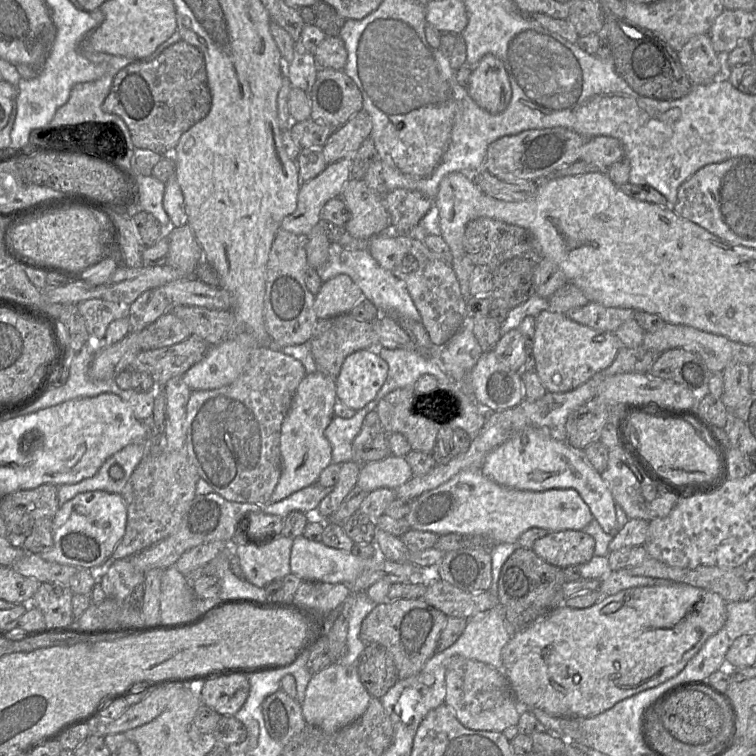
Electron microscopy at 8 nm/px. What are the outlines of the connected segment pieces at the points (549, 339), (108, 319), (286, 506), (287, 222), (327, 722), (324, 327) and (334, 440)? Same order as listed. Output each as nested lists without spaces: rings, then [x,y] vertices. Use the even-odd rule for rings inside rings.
[[[548,309],[539,313],[535,320],[532,347],[535,372],[547,392],[562,393],[576,389],[594,374],[610,366],[622,347],[614,333],[579,324],[564,313]]]
[[[102,299],[81,301],[77,304],[77,308],[85,320],[91,345],[103,343],[111,322],[124,317],[129,318],[129,305]]]
[[[315,483],[291,494],[279,502],[267,503],[262,512],[282,518],[285,518],[294,511],[300,511],[313,516],[316,514],[316,510],[322,499],[331,493],[332,490],[333,487],[323,487]]]
[[[346,157],[326,165],[315,178],[302,183],[297,196],[297,207],[282,220],[280,229],[300,237],[307,236],[318,225],[326,202],[340,197],[343,187],[350,179],[351,167],[352,159]]]
[[[333,662],[312,676],[301,708],[308,725],[332,733],[360,718],[367,710],[371,698],[372,696],[360,681],[356,666]]]
[[[350,314],[318,320],[309,341],[318,371],[334,380],[338,377],[347,356],[358,350],[373,349],[378,346],[373,322],[359,321]]]
[[[367,404],[356,411],[352,418],[345,419],[334,415],[325,429],[325,437],[332,449],[331,463],[342,464],[353,459],[353,441],[359,434],[365,416],[375,410],[376,406]]]

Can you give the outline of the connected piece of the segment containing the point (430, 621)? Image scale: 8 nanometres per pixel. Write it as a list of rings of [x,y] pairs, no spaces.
[[[398,599],[377,605],[364,619],[361,639],[366,643],[384,646],[393,657],[398,678],[405,679],[419,673],[436,653],[437,643],[448,616],[419,599]]]

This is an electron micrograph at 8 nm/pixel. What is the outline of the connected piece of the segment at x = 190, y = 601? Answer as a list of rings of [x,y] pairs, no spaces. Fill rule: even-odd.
[[[173,565],[164,569],[161,581],[161,624],[175,625],[192,622],[203,616],[217,600],[198,598],[187,578]]]

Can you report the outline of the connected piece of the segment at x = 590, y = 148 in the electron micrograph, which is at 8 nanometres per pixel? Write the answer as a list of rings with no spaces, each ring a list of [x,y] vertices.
[[[596,136],[587,139],[582,149],[580,160],[592,164],[597,167],[599,171],[607,171],[613,163],[623,156],[624,148],[617,138]]]

